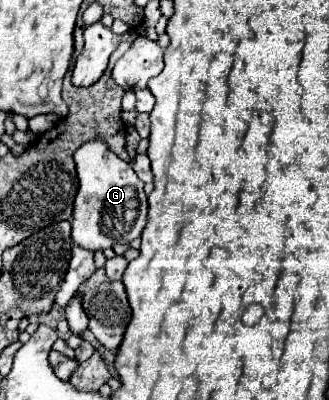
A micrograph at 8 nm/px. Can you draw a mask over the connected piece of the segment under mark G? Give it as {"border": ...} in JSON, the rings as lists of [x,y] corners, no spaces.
{"border":[[[103,140],[85,142],[75,152],[79,192],[73,206],[73,242],[85,250],[105,250],[115,244],[129,244],[147,226],[147,194],[131,164],[113,154]]]}

